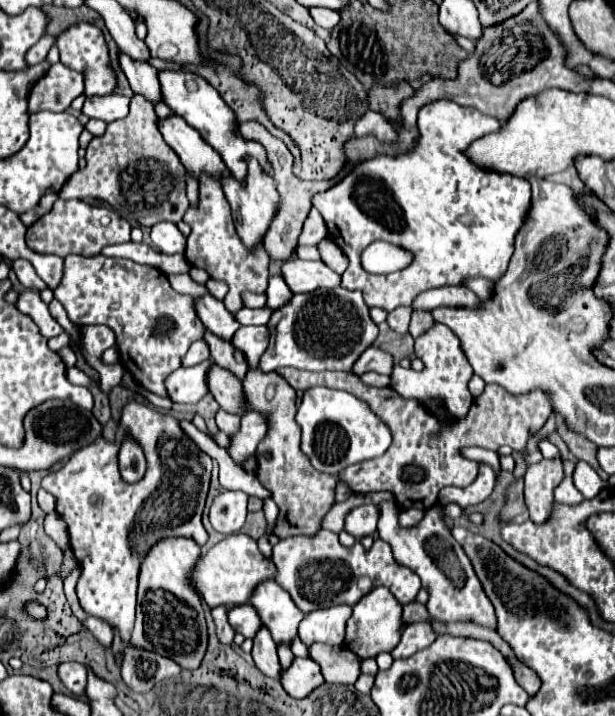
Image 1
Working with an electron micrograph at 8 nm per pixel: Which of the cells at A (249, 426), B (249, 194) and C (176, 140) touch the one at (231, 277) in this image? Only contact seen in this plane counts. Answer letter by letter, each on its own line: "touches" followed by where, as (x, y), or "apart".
A: apart
B: touches (233, 220)
C: touches (207, 174)

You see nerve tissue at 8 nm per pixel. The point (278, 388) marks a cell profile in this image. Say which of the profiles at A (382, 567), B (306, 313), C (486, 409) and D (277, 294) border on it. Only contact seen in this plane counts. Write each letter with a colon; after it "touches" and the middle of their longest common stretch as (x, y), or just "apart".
A: touches (300, 535)
B: touches (265, 371)
C: touches (285, 380)
D: apart

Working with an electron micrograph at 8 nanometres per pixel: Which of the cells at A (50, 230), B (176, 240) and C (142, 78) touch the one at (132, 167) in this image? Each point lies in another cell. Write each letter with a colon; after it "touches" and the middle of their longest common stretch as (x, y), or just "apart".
A: touches (122, 216)
B: touches (164, 221)
C: touches (143, 97)

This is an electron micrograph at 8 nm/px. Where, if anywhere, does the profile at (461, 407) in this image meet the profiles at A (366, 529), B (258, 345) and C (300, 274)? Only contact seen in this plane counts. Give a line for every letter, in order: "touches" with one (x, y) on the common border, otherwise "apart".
A: apart
B: apart
C: apart

